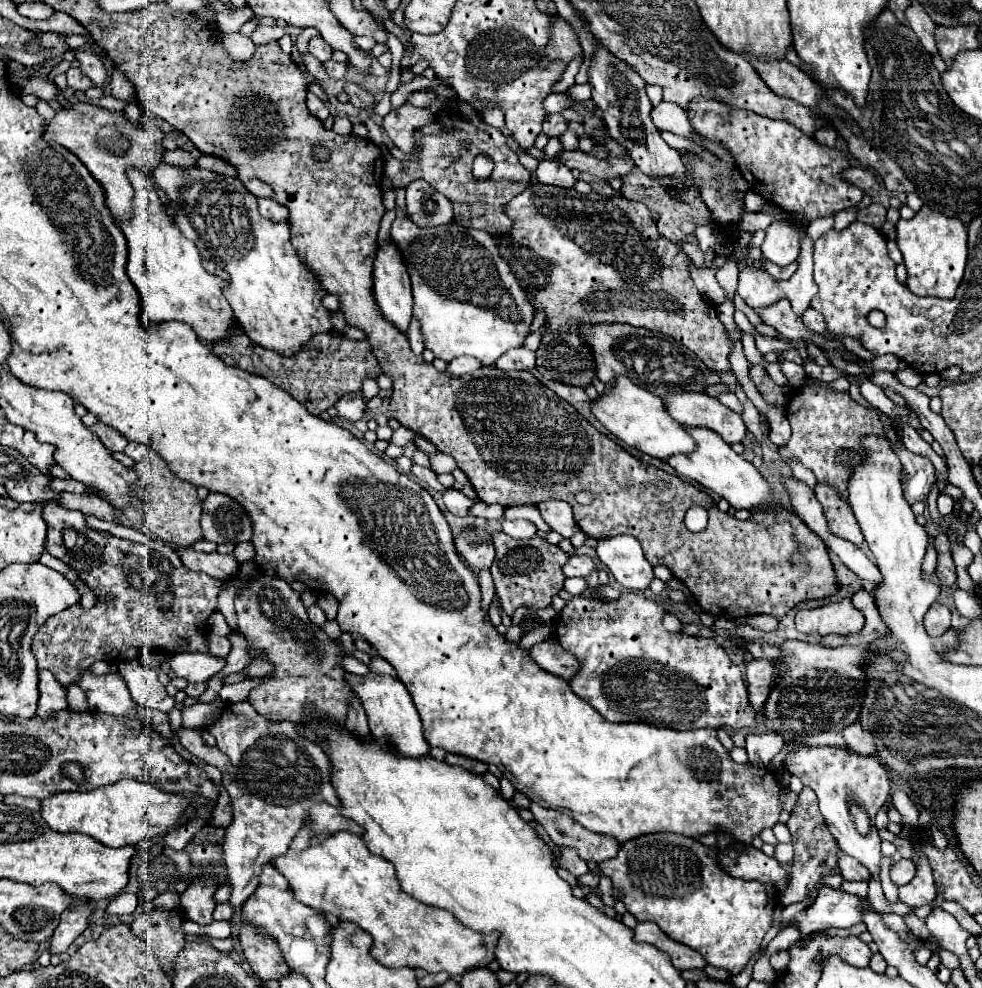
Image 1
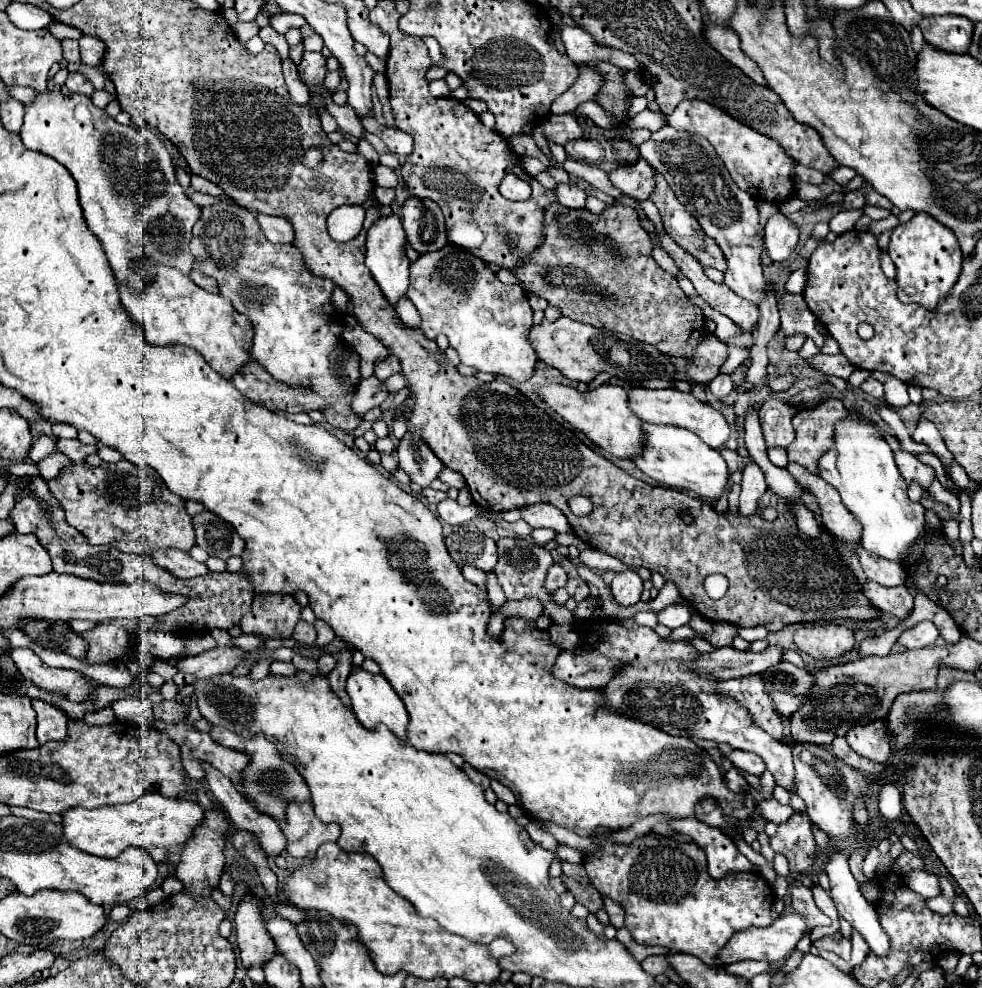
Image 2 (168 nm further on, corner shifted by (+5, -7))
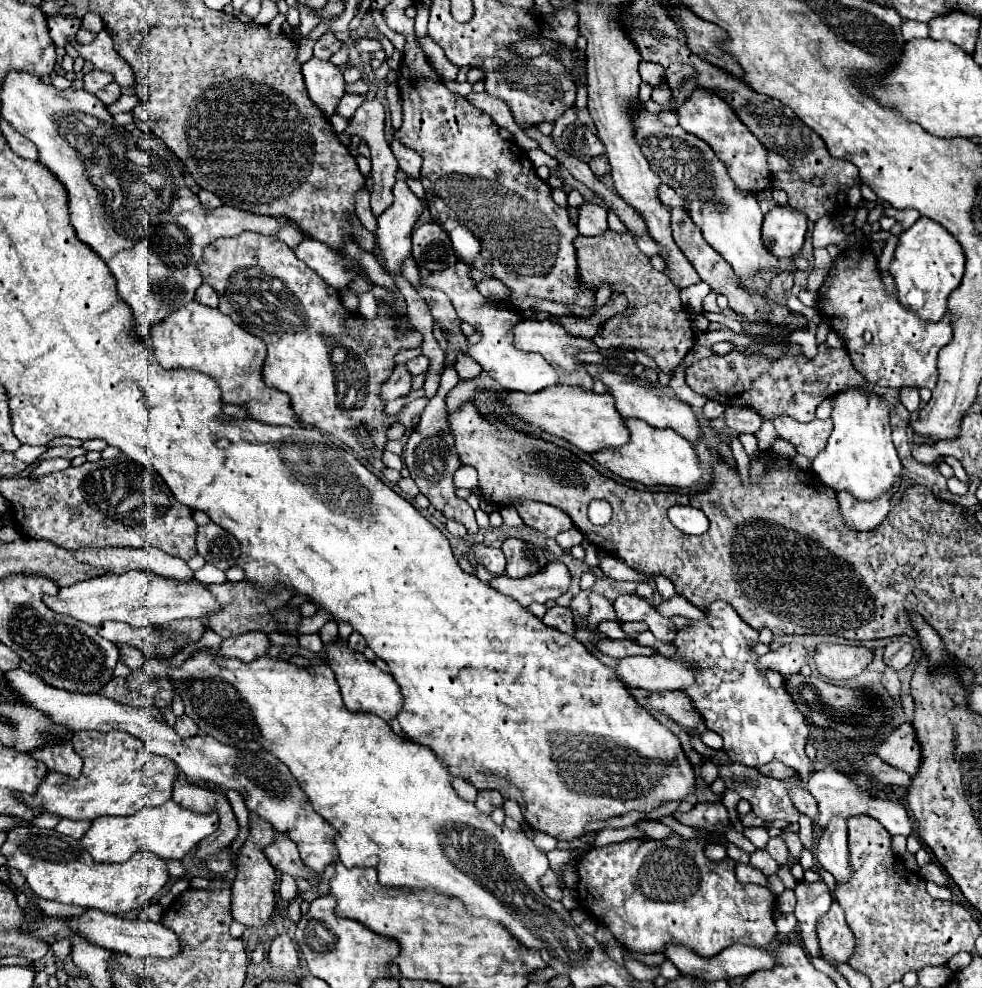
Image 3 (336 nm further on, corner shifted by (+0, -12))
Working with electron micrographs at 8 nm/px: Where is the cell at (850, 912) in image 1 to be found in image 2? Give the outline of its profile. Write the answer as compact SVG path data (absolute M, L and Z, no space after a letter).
M786 910L780 918L776 918L770 926L766 928L752 928L752 930L744 930L736 936L732 936L732 942L728 942L728 946L720 952L720 960L724 964L732 964L732 962L740 962L740 960L768 960L768 962L780 962L784 958L790 956L790 952L796 948L796 944L800 942L800 938L804 936L808 928L808 918L794 912L794 910Z

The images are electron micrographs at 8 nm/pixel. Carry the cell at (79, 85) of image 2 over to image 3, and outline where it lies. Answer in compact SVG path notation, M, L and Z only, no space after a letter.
M97 69L89 71L89 73L83 77L85 89L87 89L89 93L97 93L99 89L103 89L105 85L109 85L109 83L113 83L113 81L115 81L115 79L113 79L111 73L107 73L107 71L97 71Z

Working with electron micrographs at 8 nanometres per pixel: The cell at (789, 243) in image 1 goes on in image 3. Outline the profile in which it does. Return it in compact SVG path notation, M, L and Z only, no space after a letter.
M773 207L765 219L761 229L763 245L769 253L779 259L795 259L803 247L803 237L807 231L807 215L789 207Z

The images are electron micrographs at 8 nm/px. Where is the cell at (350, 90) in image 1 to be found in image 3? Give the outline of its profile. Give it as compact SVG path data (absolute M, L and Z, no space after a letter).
M393 141L393 143L391 143L391 149L393 149L393 155L395 155L397 161L399 161L399 169L405 171L407 177L419 179L419 177L421 177L421 175L419 175L419 171L421 171L421 157L419 157L413 149L401 145L399 141Z

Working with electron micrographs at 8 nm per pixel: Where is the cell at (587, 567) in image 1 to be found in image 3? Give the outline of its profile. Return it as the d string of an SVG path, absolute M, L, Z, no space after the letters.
M551 561L545 565L543 571L535 575L527 575L521 579L499 575L499 577L493 577L489 585L499 593L513 597L523 607L527 607L535 601L545 603L549 599L557 599L569 589L569 583L571 583L571 575L567 565L561 561Z

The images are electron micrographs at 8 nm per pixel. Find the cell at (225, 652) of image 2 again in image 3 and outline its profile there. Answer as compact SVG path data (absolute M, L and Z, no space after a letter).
M251 631L251 633L245 633L245 635L223 639L219 653L249 663L255 657L265 655L269 647L271 647L271 641L269 641L267 633L263 633L263 631Z

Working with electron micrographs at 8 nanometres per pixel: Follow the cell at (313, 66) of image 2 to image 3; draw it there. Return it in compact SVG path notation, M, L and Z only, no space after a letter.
M313 57L303 63L303 77L311 101L325 113L325 117L331 117L345 93L343 73L331 61Z

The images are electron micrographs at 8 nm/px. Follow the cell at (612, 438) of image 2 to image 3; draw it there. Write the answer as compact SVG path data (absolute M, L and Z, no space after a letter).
M553 385L545 387L533 395L509 391L505 397L501 397L501 403L509 407L513 415L523 419L529 425L541 427L543 431L561 437L575 445L581 451L595 453L607 447L621 447L629 441L629 431L623 423L623 417L617 413L613 405L613 397L609 393L599 395L595 391L587 391L581 387L569 387L569 385Z

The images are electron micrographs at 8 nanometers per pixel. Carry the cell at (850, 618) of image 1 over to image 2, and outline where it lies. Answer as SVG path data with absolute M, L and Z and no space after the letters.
M838 624L800 626L794 632L794 644L814 658L834 658L854 648L854 632Z

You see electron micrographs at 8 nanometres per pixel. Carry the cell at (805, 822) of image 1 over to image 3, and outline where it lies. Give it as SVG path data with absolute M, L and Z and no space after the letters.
M773 837L773 839L769 839L765 851L767 851L779 865L783 865L783 863L787 861L787 855L789 855L789 851L787 851L787 847L785 847L785 843L783 843L781 837Z

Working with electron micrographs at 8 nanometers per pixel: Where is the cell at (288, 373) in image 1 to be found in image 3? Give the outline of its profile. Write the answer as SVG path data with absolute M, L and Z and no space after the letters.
M421 355L421 357L413 359L413 361L407 361L405 365L409 367L409 373L419 375L419 373L425 373L425 371L427 371L427 367L429 367L429 359L427 359L425 355Z

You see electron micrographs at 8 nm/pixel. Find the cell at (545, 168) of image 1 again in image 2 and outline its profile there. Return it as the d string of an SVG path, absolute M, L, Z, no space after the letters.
M556 184L556 200L568 208L584 208L586 202L586 192L574 184Z

